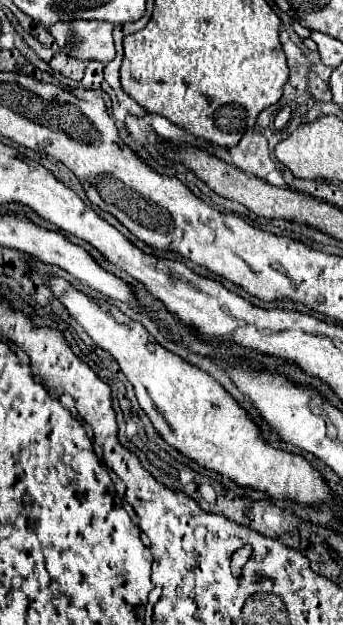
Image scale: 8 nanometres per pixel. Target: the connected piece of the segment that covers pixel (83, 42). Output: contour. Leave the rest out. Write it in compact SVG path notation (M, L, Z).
M73 20L73 22L57 22L51 26L51 36L59 44L59 48L77 60L89 62L111 62L115 58L115 46L111 36L113 24L97 22L97 20Z

